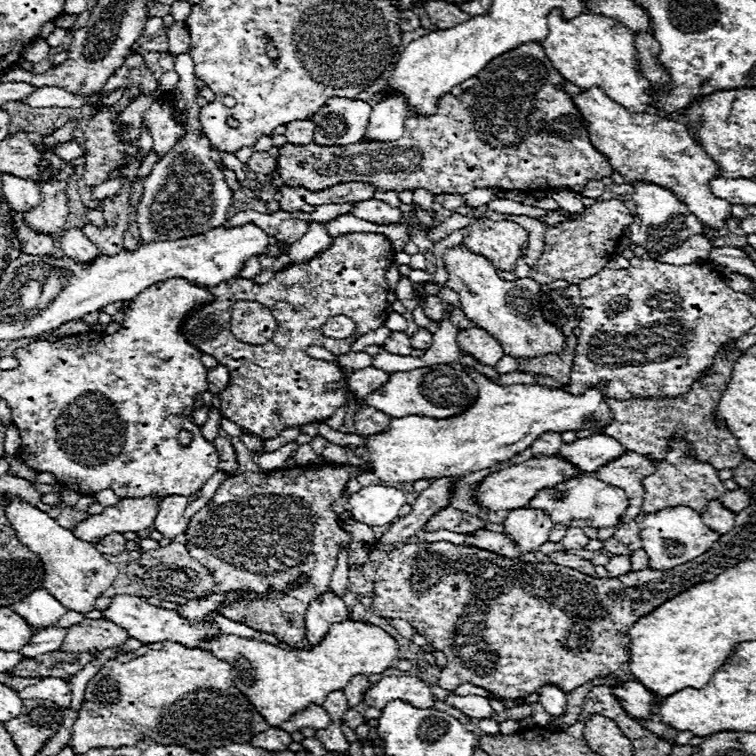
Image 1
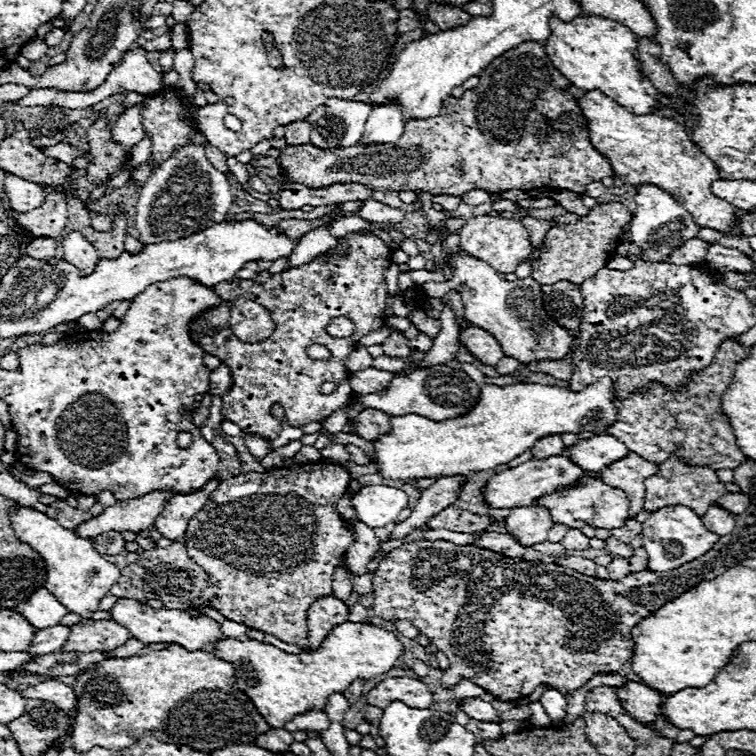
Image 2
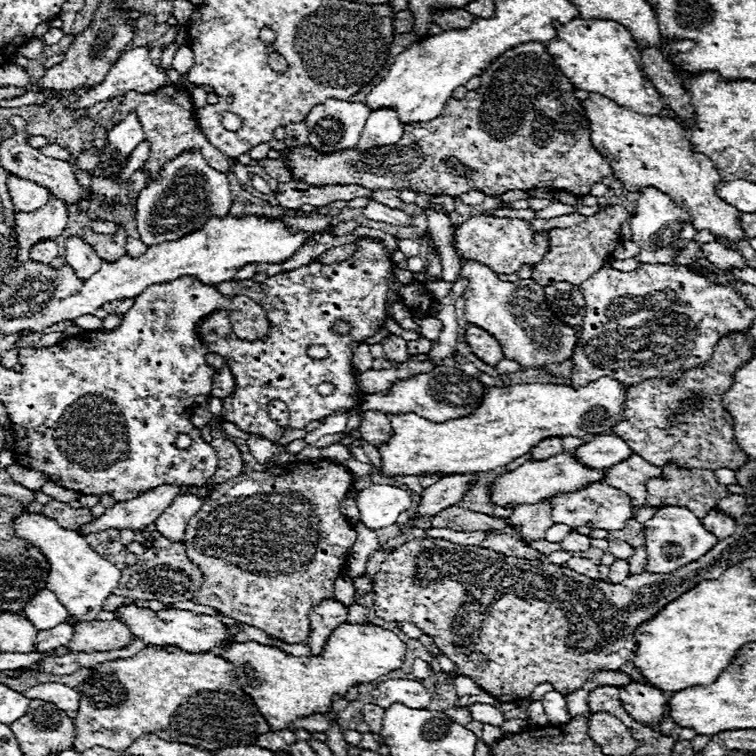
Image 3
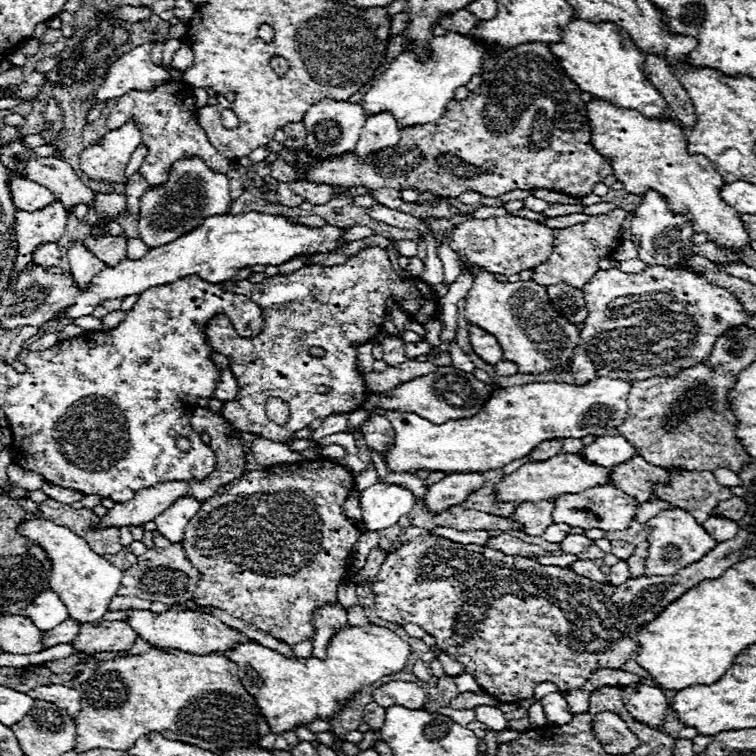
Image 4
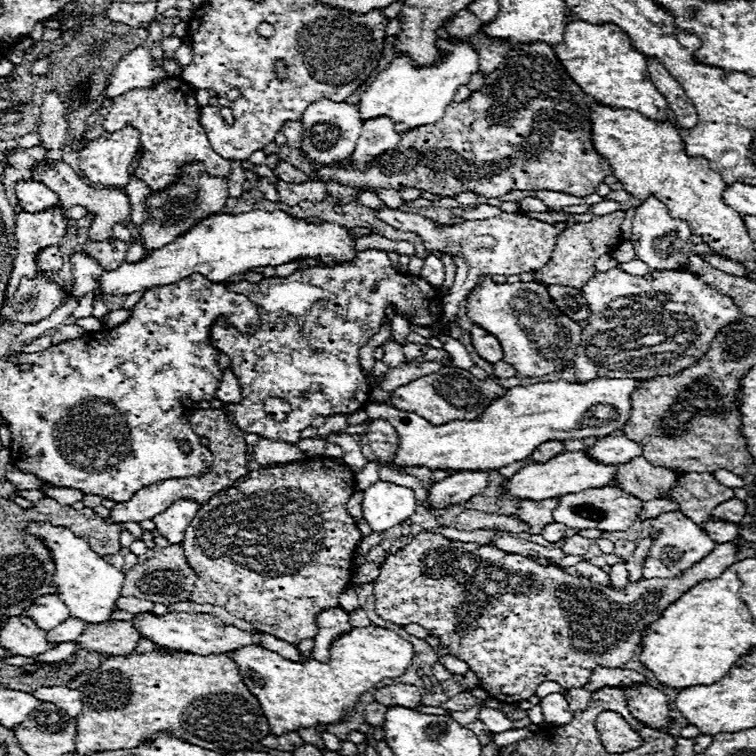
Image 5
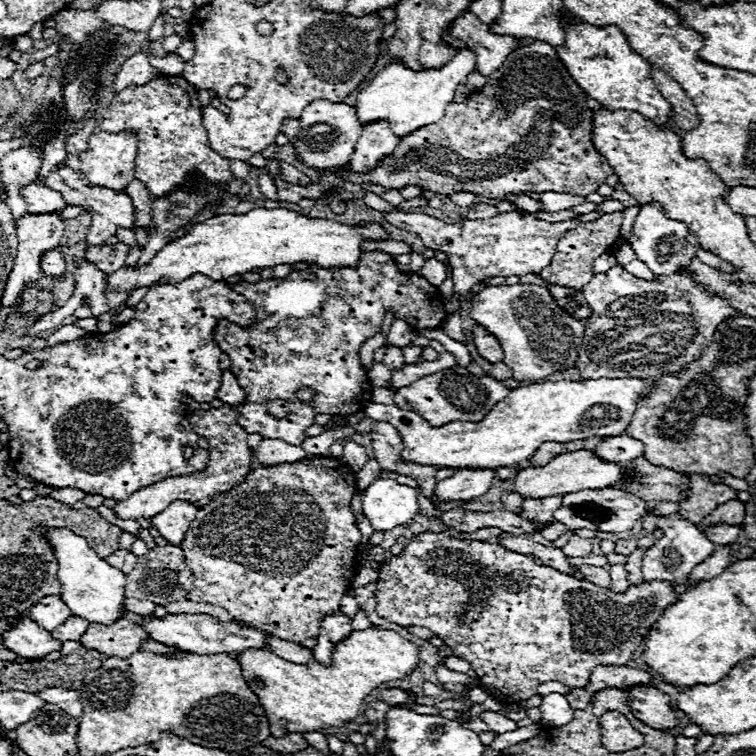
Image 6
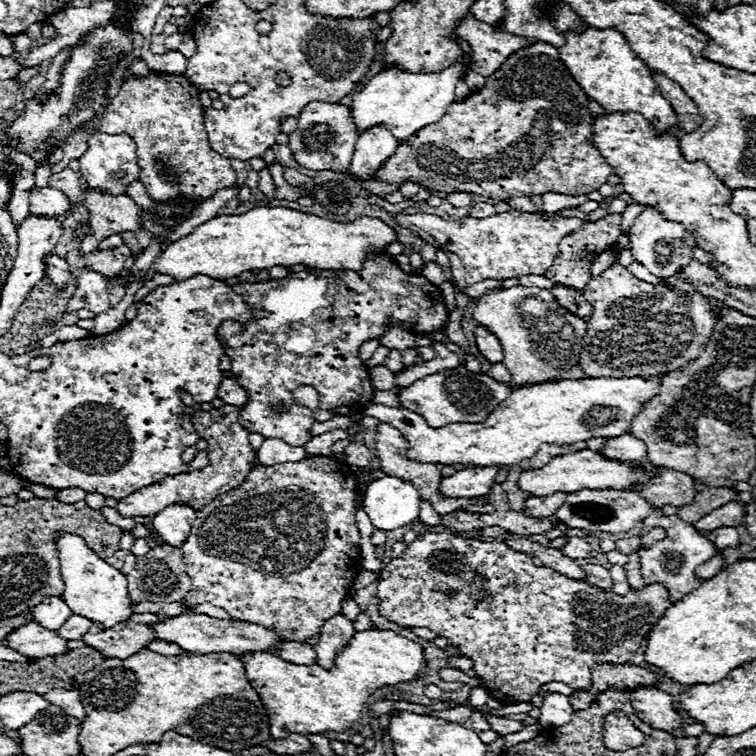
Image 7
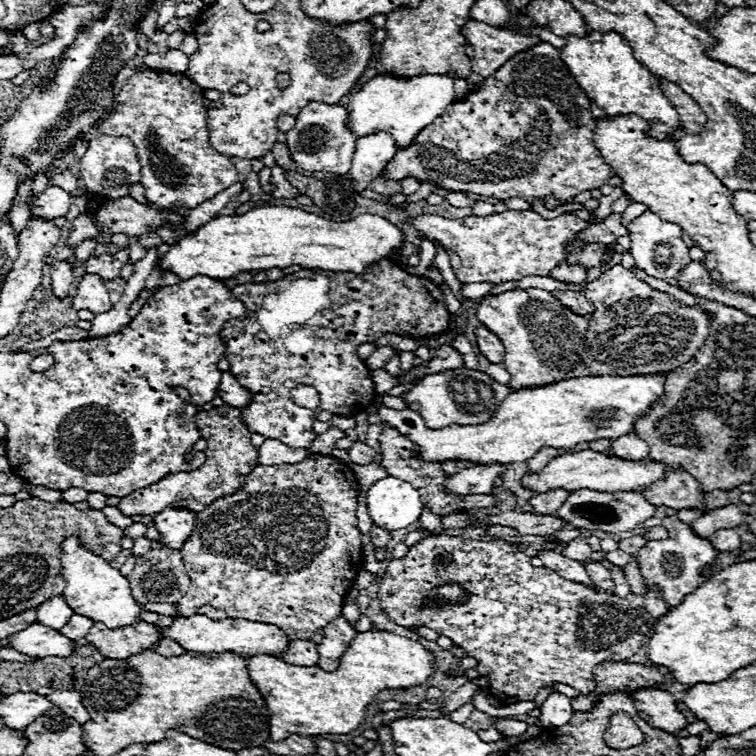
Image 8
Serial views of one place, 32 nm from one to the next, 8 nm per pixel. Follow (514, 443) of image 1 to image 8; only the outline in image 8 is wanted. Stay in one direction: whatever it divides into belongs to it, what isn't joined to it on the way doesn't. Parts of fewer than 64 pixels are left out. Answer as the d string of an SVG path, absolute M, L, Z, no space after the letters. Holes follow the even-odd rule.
M648 374L648 376L584 376L560 380L558 384L546 384L536 388L514 390L494 412L494 416L478 426L446 426L442 430L426 428L426 422L420 414L412 410L394 410L394 408L376 408L374 404L366 408L368 414L380 416L382 422L394 426L402 436L406 436L412 444L418 446L418 458L430 462L448 462L462 460L472 464L514 464L530 460L542 446L552 448L572 448L578 442L590 442L598 438L620 438L632 432L634 420L648 410L648 406L664 394L664 378L666 374Z

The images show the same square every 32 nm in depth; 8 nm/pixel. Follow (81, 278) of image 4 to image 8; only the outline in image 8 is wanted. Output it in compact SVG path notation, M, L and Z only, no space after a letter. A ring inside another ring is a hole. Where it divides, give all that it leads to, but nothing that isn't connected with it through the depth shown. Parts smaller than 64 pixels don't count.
M84 274L80 284L78 284L78 290L76 290L76 296L72 298L70 306L74 310L82 310L82 308L88 308L90 312L94 314L102 314L102 312L108 312L112 308L112 302L108 298L108 290L106 290L106 282L100 278L100 276L94 276L94 274Z

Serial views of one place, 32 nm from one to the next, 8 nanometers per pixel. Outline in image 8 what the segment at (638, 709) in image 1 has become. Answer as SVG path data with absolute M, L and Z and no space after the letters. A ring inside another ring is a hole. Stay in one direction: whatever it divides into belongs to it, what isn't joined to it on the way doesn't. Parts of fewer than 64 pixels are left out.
M642 688L642 692L632 692L634 708L654 728L662 728L670 734L686 726L686 718L678 712L676 700L672 694L656 688Z

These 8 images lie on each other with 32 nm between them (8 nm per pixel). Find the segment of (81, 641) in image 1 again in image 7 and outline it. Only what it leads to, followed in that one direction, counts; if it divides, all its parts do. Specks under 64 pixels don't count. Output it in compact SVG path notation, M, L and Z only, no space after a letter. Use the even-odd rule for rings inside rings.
M94 622L86 636L82 636L86 646L98 648L104 656L118 656L126 658L136 654L140 648L144 648L148 642L154 640L152 630L146 624L134 624L134 622L122 622L114 628L106 628L104 624Z

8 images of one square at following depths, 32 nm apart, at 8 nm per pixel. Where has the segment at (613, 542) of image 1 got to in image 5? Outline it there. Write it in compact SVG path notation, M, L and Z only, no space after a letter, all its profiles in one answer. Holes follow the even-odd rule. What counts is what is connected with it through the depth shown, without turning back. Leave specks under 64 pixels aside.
M616 540L616 542L614 542L614 554L620 556L620 558L624 558L624 560L626 560L628 556L632 556L634 548L636 548L636 544L634 544L634 542L628 542L628 540Z

